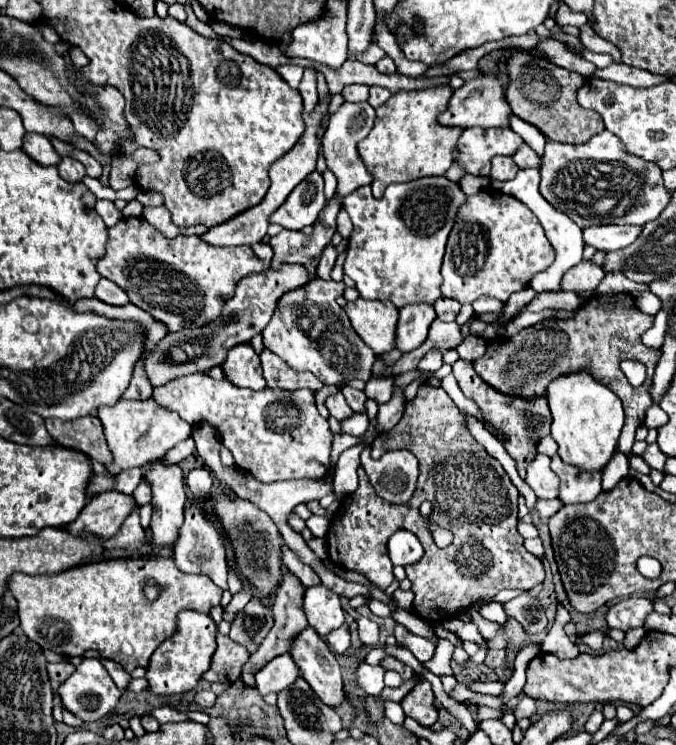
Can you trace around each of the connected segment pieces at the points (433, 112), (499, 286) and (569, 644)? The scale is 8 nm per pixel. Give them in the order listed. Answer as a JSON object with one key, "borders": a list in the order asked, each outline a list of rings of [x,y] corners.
{"borders":[[[[443,85],[443,87],[431,87],[431,89],[421,89],[421,91],[401,91],[397,95],[393,95],[385,105],[381,105],[377,109],[377,117],[375,117],[375,125],[371,129],[371,133],[357,145],[359,157],[363,159],[365,167],[369,173],[373,173],[373,197],[381,199],[383,191],[391,185],[391,183],[407,183],[407,181],[415,181],[421,177],[429,177],[429,175],[445,175],[447,169],[453,163],[453,147],[457,145],[459,135],[463,133],[459,127],[441,127],[437,123],[437,115],[445,109],[449,97],[451,97],[451,87]]],[[[485,189],[469,197],[465,209],[461,209],[461,213],[457,215],[455,227],[449,235],[447,253],[443,259],[441,295],[455,299],[459,303],[473,303],[479,297],[493,297],[505,303],[511,293],[525,289],[533,279],[533,275],[545,271],[553,261],[555,261],[553,247],[549,245],[543,227],[539,219],[531,213],[531,209],[511,195],[499,193],[495,189]]],[[[557,603],[557,617],[555,617],[553,627],[551,627],[551,631],[547,633],[547,637],[545,637],[543,645],[541,645],[543,653],[551,653],[551,655],[555,655],[559,659],[575,659],[579,655],[577,645],[563,631],[563,625],[569,619],[571,619],[569,611],[561,603]]]]}

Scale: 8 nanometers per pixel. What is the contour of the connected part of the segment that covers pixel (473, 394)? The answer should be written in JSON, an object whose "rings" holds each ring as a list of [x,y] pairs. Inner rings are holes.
{"rings":[[[459,359],[457,363],[453,363],[453,375],[461,387],[461,391],[465,393],[465,397],[469,397],[471,401],[477,403],[477,407],[483,413],[483,421],[497,433],[503,435],[501,443],[507,449],[507,453],[513,457],[513,461],[517,463],[517,471],[519,475],[525,479],[525,469],[527,465],[535,459],[537,455],[537,443],[541,437],[549,435],[549,427],[551,427],[551,411],[549,405],[545,401],[545,397],[533,397],[533,399],[525,399],[519,395],[505,395],[499,393],[497,389],[493,389],[491,385],[487,385],[473,369],[471,363]]]}

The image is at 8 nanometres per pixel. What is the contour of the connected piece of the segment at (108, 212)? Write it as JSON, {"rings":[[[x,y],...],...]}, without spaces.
{"rings":[[[99,199],[95,209],[97,209],[97,213],[103,217],[103,221],[105,221],[105,225],[107,225],[107,227],[113,227],[113,225],[117,225],[117,221],[121,221],[121,219],[123,219],[121,211],[119,211],[111,201]]]}

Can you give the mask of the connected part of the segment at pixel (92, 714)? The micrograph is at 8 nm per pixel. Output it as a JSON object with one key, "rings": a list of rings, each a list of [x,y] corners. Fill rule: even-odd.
{"rings":[[[83,659],[75,673],[59,685],[61,703],[83,721],[97,721],[111,713],[121,697],[99,659]]]}

